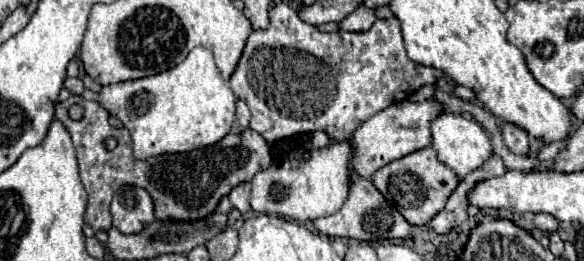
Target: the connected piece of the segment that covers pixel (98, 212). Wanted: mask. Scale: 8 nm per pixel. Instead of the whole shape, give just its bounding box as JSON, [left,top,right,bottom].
[55,96,271,236]

